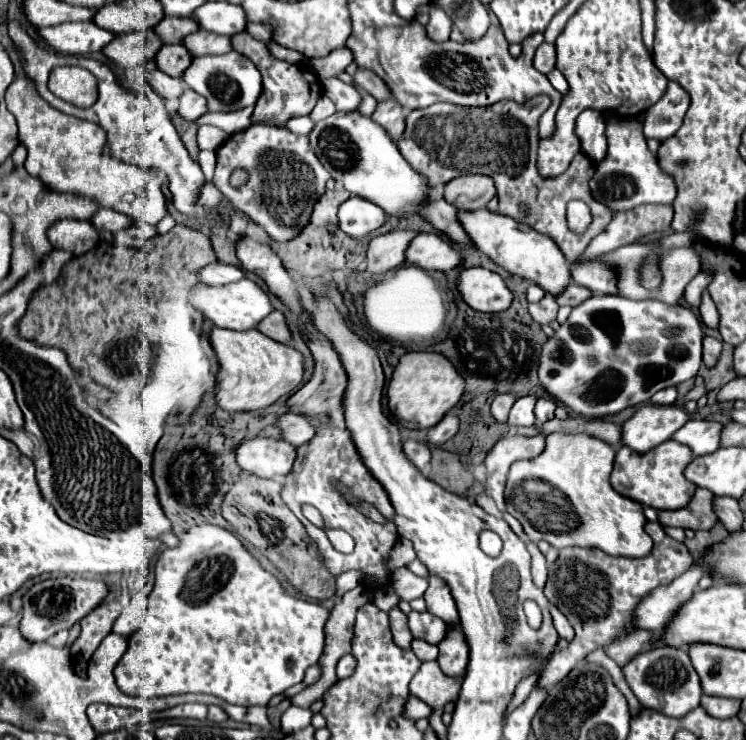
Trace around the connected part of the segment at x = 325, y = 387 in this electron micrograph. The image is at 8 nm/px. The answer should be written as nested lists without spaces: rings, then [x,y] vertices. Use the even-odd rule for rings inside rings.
[[[310,332],[308,346],[310,346],[312,356],[316,360],[316,368],[314,368],[314,374],[312,374],[310,382],[304,384],[296,394],[292,394],[288,398],[288,408],[290,408],[290,412],[306,416],[312,422],[312,426],[316,428],[316,436],[310,444],[304,444],[304,446],[298,448],[298,460],[296,460],[292,472],[286,476],[284,490],[282,490],[282,500],[300,518],[300,522],[306,526],[310,538],[318,544],[322,556],[326,558],[326,566],[330,568],[330,572],[334,576],[356,568],[356,570],[364,572],[364,580],[370,588],[378,588],[378,586],[386,584],[386,580],[388,580],[388,570],[384,566],[384,558],[388,556],[394,542],[398,540],[398,530],[396,530],[396,524],[392,522],[394,508],[392,508],[384,488],[368,474],[366,466],[362,464],[362,460],[360,460],[360,456],[358,456],[358,452],[352,444],[350,432],[346,430],[344,408],[342,408],[342,392],[346,388],[346,374],[344,374],[344,368],[340,364],[338,354],[334,352],[334,348],[330,348],[330,342],[326,342],[322,336],[318,336],[314,332]],[[332,480],[338,480],[338,482],[346,484],[350,494],[354,494],[354,496],[370,502],[372,506],[376,506],[388,518],[388,522],[386,524],[376,524],[376,522],[368,520],[364,514],[360,514],[348,500],[344,500],[332,488]],[[304,504],[310,504],[310,506],[320,510],[320,514],[324,518],[324,528],[346,530],[356,542],[354,552],[352,554],[342,554],[342,552],[334,550],[334,546],[330,544],[324,528],[314,526],[302,514]]]

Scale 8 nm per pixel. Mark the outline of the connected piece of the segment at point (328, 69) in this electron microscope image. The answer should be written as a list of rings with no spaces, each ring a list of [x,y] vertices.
[[[344,46],[340,50],[334,50],[326,57],[318,58],[314,64],[315,73],[320,80],[338,76],[345,71],[346,67],[353,61],[353,54]]]

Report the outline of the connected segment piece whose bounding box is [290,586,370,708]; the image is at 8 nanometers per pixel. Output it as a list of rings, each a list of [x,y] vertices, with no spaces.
[[[360,586],[360,588],[354,588],[354,590],[346,592],[346,594],[336,602],[336,606],[334,606],[334,610],[330,612],[330,618],[328,618],[328,622],[326,622],[326,648],[324,648],[324,654],[322,654],[322,658],[320,658],[322,678],[320,678],[316,684],[312,684],[312,686],[308,686],[306,690],[302,690],[300,694],[296,694],[296,696],[290,700],[294,706],[310,708],[310,706],[312,706],[316,700],[320,700],[320,698],[324,696],[324,692],[338,680],[338,678],[336,678],[336,664],[338,664],[338,660],[340,660],[344,654],[350,652],[350,640],[352,640],[352,636],[354,636],[356,610],[358,610],[360,606],[364,606],[368,600],[370,600],[370,598],[368,598],[368,590],[366,590],[364,586]]]

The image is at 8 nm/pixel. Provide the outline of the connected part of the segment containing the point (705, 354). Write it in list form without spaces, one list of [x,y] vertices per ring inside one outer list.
[[[706,336],[704,338],[704,350],[702,350],[702,362],[706,368],[714,368],[718,358],[720,358],[720,352],[722,352],[722,342],[712,338],[712,336]]]

